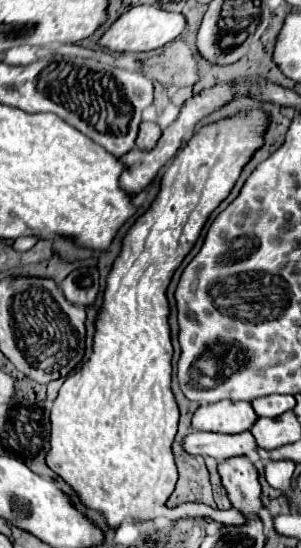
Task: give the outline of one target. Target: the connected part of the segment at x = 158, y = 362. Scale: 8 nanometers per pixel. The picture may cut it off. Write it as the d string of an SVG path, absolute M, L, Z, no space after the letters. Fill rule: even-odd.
M242 111L230 119L202 127L176 155L174 163L162 177L156 201L126 233L122 253L106 279L104 305L96 319L94 351L82 369L64 381L52 405L50 451L46 455L46 465L74 489L84 507L102 513L110 529L118 529L126 517L132 521L166 517L168 509L164 503L174 491L178 479L170 449L178 427L178 405L170 389L172 343L166 287L172 273L200 237L210 213L228 197L242 167L264 143L262 133L266 131L266 125L268 117L264 111Z

